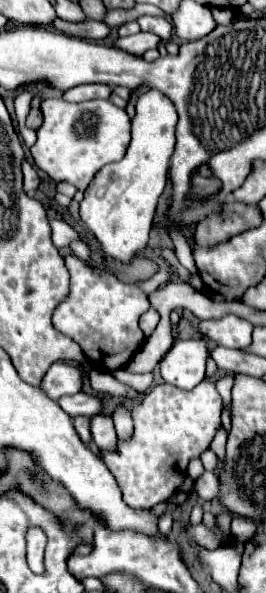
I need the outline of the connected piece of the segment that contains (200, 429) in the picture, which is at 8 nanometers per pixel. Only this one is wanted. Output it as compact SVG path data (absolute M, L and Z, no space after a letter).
M218 370L212 380L202 380L192 390L178 390L172 384L160 384L146 392L144 400L132 408L132 420L134 420L134 434L128 442L118 442L118 454L104 454L104 464L114 474L122 498L130 508L152 508L158 502L166 502L176 488L182 484L186 476L186 466L190 458L200 456L202 450L206 450L220 428L220 412L222 412L222 398L214 386L214 382L224 374L224 370Z

